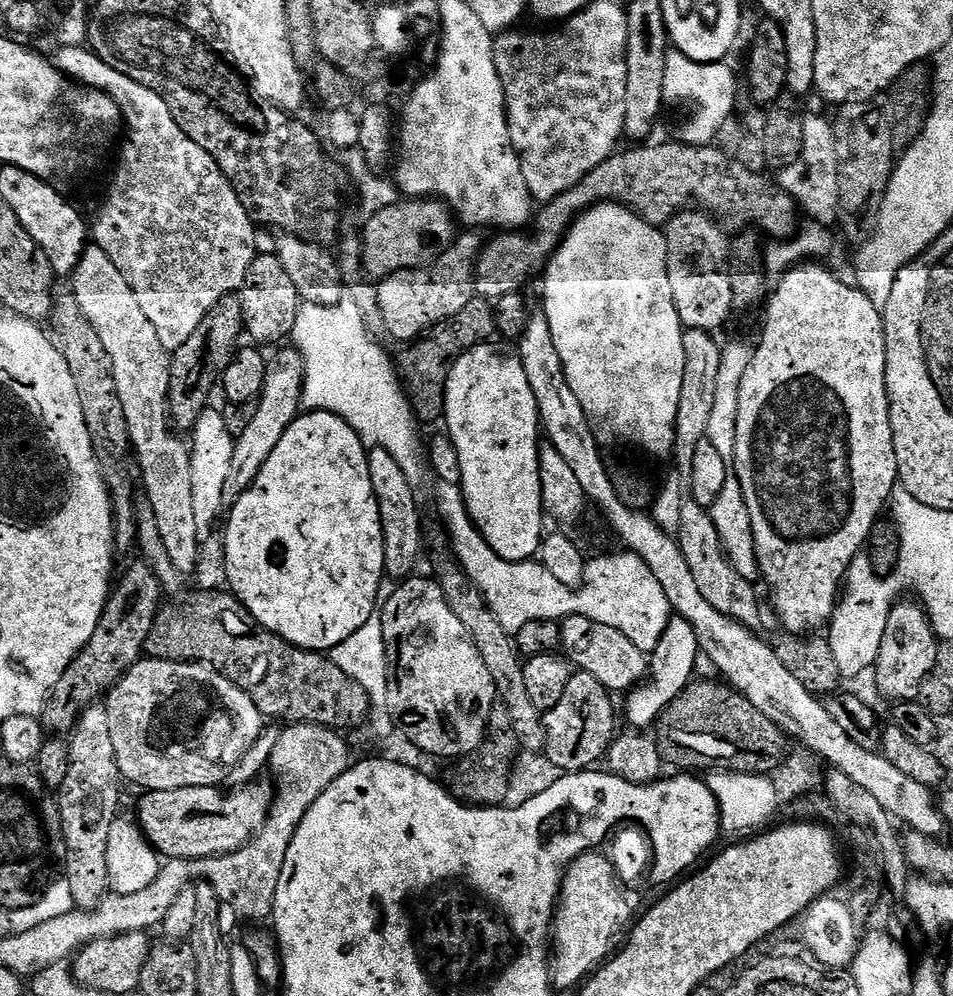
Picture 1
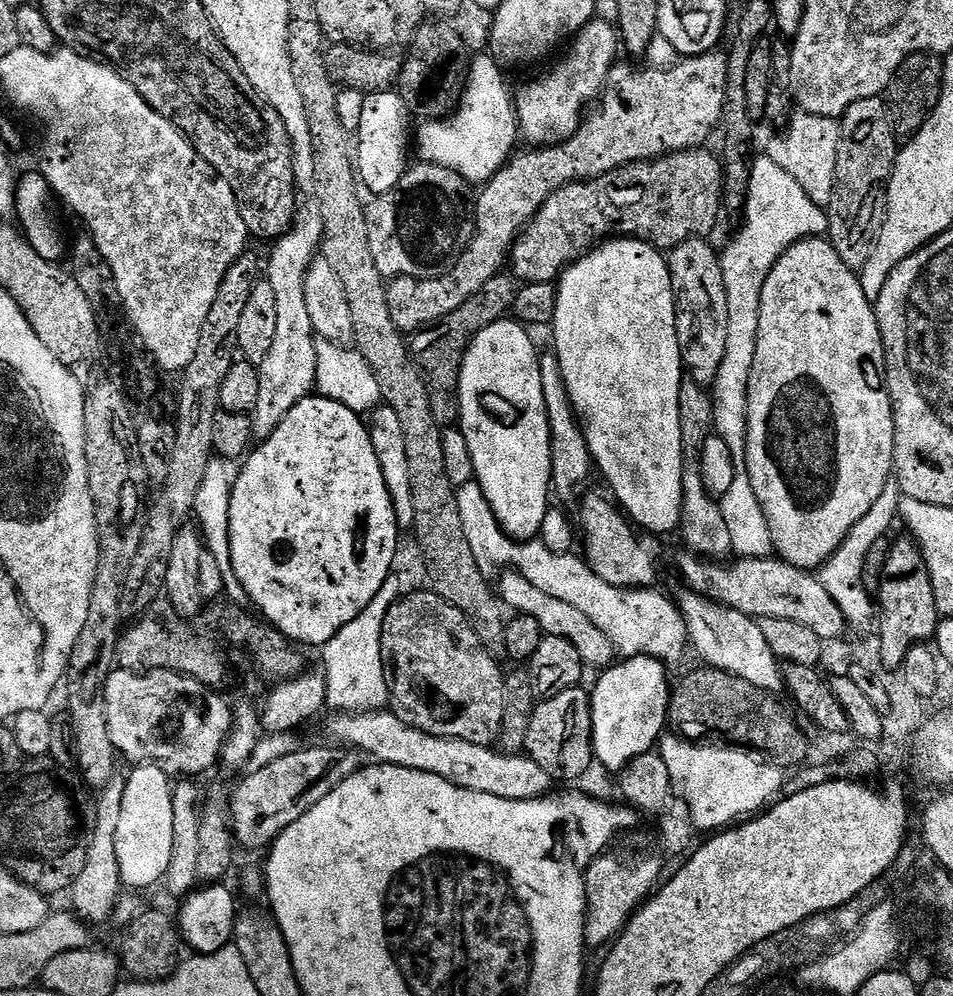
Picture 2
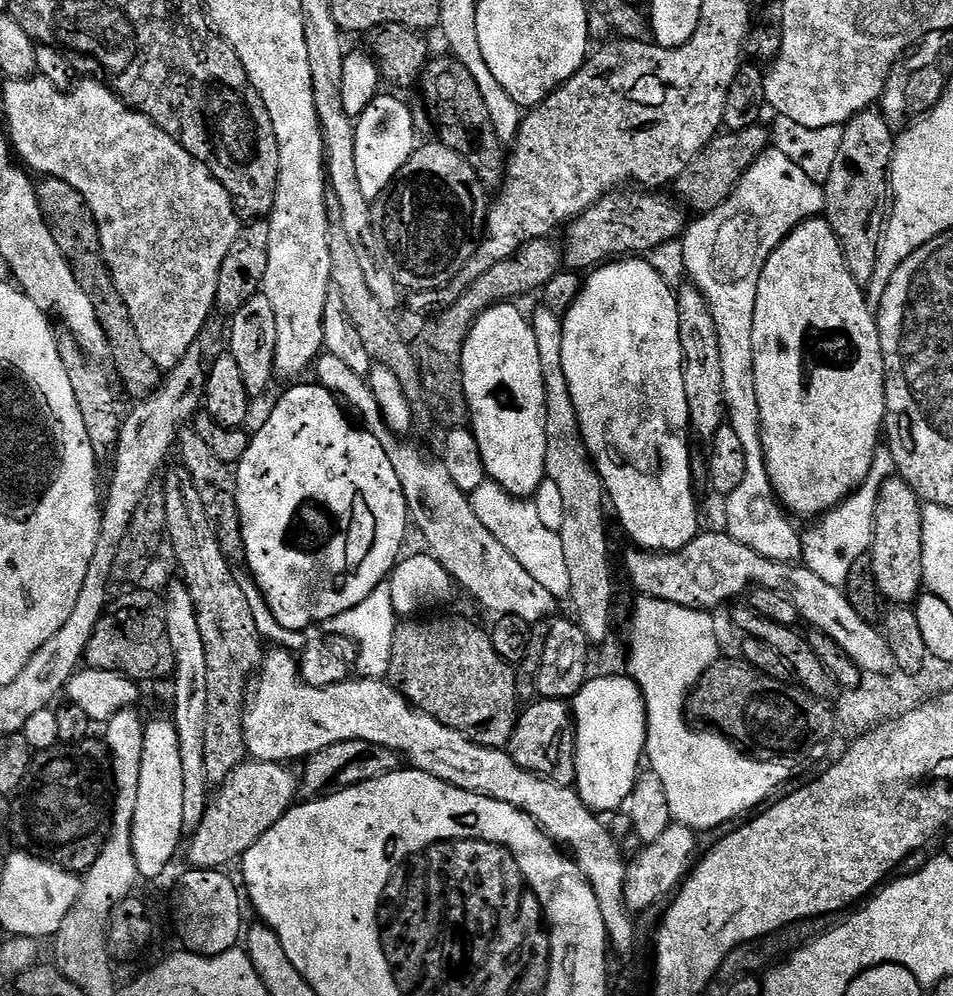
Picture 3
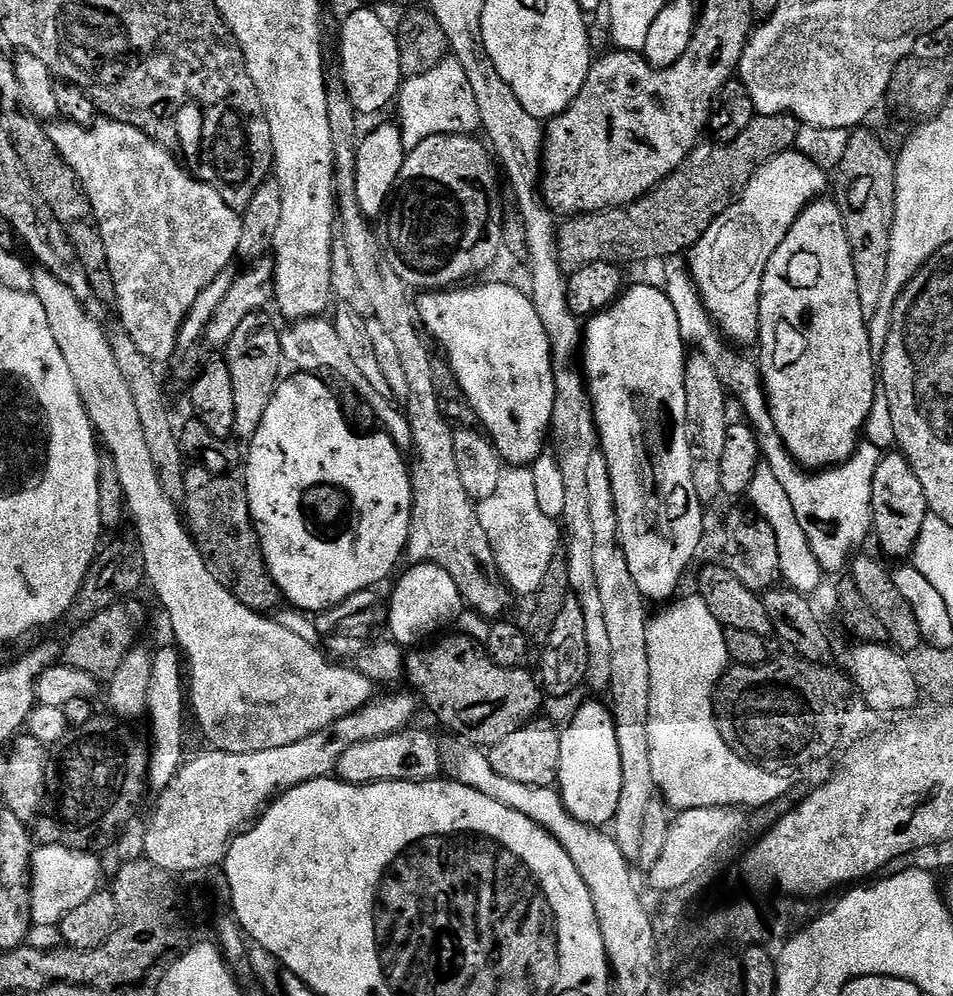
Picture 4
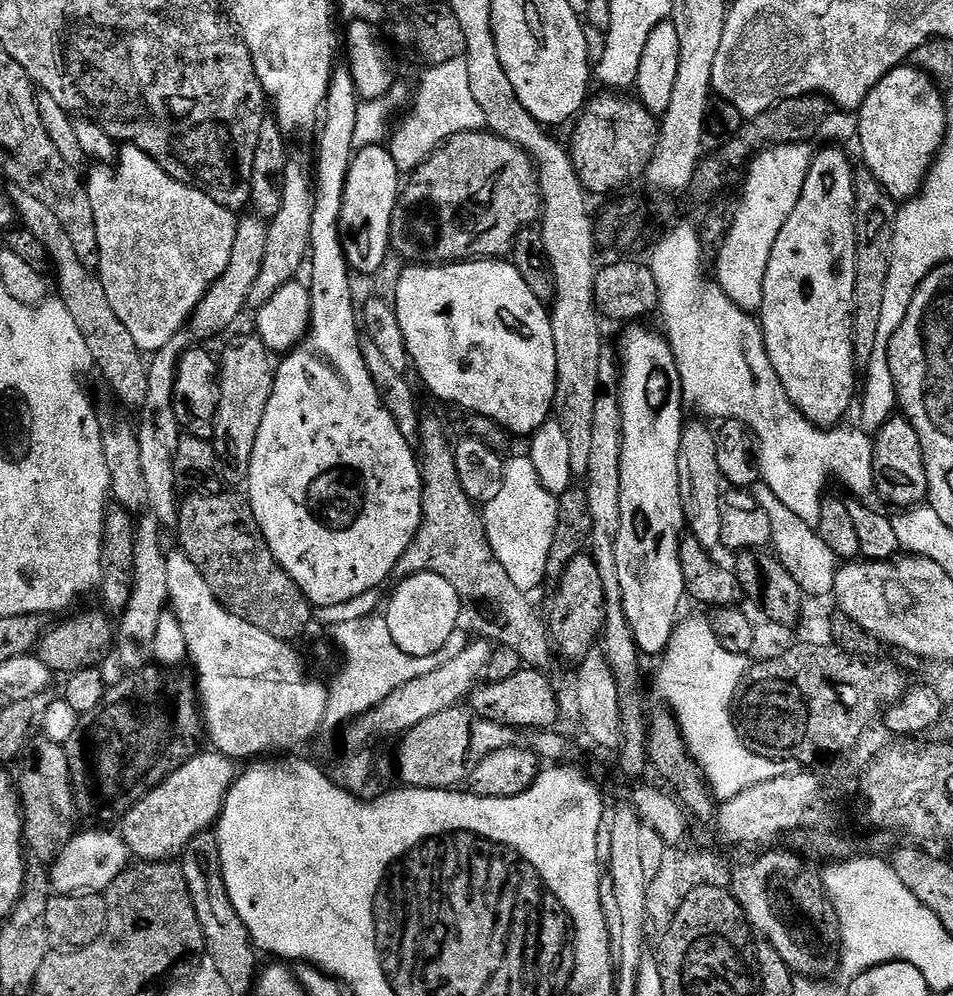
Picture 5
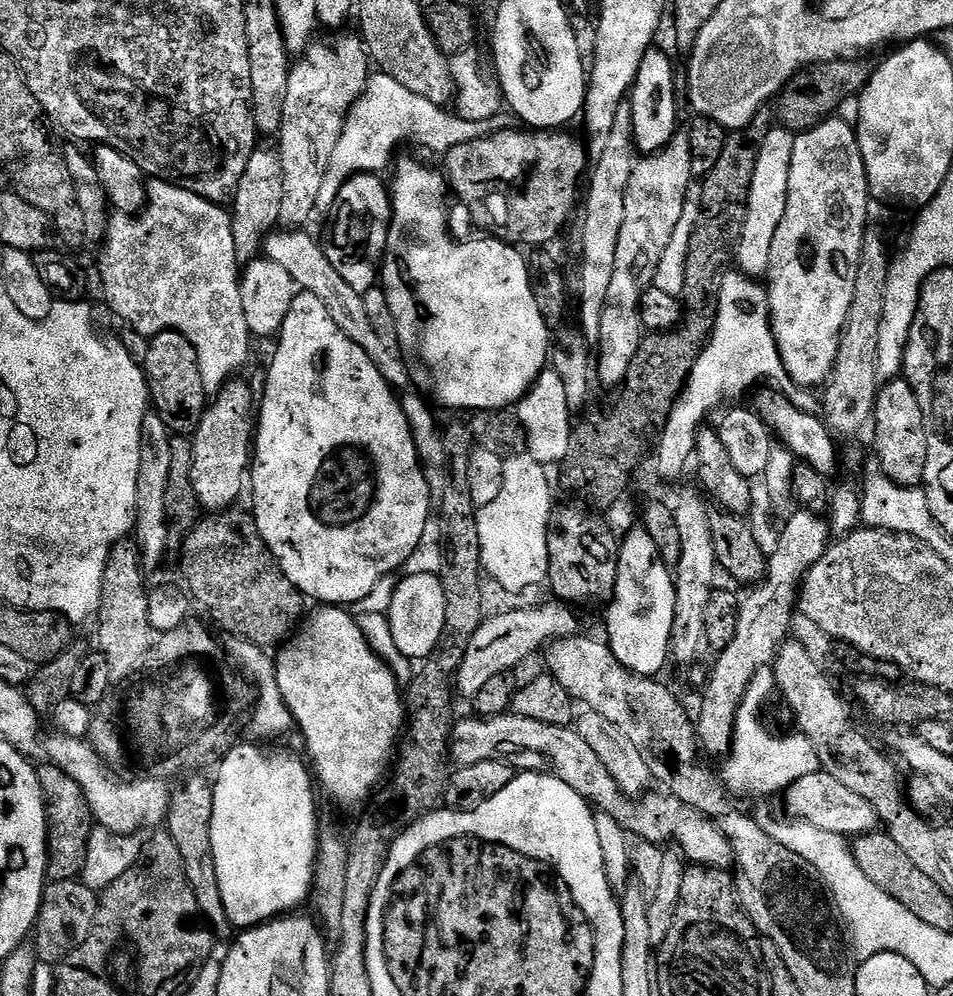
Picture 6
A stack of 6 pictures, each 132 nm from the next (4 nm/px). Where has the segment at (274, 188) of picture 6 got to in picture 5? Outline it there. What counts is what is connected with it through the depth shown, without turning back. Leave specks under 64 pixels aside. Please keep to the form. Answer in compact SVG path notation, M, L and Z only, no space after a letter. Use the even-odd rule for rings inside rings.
M244 214L236 221L236 233L234 234L234 247L230 250L230 262L226 262L226 270L210 286L210 290L198 302L198 306L192 312L190 329L197 336L197 341L208 342L211 336L224 332L243 312L248 308L250 289L262 270L262 262L266 258L266 234L268 225L261 217L255 214Z

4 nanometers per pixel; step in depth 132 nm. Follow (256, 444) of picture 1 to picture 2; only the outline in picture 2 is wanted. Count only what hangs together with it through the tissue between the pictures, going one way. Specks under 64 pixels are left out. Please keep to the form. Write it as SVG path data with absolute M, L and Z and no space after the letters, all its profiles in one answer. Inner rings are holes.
M315 206L301 207L291 228L271 245L272 257L266 260L266 282L274 290L278 305L278 327L274 333L274 346L260 365L258 406L251 413L252 431L266 438L280 425L282 418L298 402L302 402L316 387L317 337L312 330L310 313L306 310L306 270L317 259L318 245L324 239L320 210Z

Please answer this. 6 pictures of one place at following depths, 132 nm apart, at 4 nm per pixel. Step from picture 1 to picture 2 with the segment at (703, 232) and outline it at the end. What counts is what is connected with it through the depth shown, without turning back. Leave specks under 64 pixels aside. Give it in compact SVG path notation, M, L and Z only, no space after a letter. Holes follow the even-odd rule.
M693 238L671 249L666 256L676 299L676 329L680 357L684 360L687 375L692 381L705 386L715 384L718 378L718 370L722 367L722 358L726 354L726 326L730 318L730 306L726 306L726 286L722 282L720 269L720 252L712 249L708 242L704 238Z

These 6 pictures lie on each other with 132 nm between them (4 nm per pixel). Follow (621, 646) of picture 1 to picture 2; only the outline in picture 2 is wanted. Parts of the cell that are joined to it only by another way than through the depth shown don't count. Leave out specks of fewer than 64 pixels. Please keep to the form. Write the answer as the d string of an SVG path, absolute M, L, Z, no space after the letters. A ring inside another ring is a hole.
M508 570L501 576L504 577L501 578L500 584L498 583L498 595L513 613L536 619L538 626L542 626L545 636L566 638L566 642L570 642L570 646L574 646L574 650L578 650L582 662L589 669L604 670L613 663L614 649L610 638L606 638L606 634L602 630L598 630L598 626L594 626L594 622L590 622L590 618L586 618L586 614L582 614L582 610L570 606L570 602L562 602L558 598L553 598L552 595L538 590L538 586L534 586L534 582L526 582L526 578L521 572Z

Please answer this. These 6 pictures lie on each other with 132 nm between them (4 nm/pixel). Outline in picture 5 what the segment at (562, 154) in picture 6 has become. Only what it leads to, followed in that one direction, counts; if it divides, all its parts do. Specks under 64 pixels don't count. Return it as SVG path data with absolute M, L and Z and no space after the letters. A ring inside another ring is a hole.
M487 130L482 132L463 132L462 134L458 134L457 136L451 136L449 140L445 140L443 144L440 145L439 148L436 149L435 152L432 153L431 156L428 157L427 160L424 161L423 164L418 165L416 167L415 172L411 173L403 181L402 187L400 189L400 197L396 200L396 205L394 206L394 214L392 215L392 242L390 245L391 251L393 253L396 252L398 255L401 256L402 259L408 260L404 262L411 262L413 265L416 266L435 266L437 264L459 264L466 260L482 260L485 258L504 258L509 255L512 251L512 243L516 241L516 236L518 233L531 229L533 225L539 221L540 213L542 209L540 206L540 187L538 186L538 178L536 177L536 165L533 164L532 160L522 149L518 146L514 146L514 142L506 142L506 138L502 138L501 136L495 136L492 132Z

